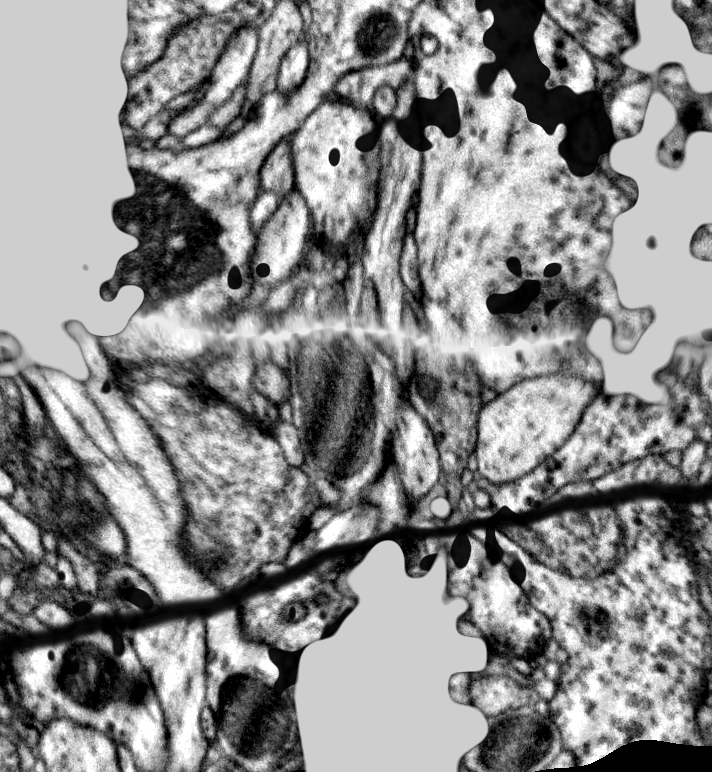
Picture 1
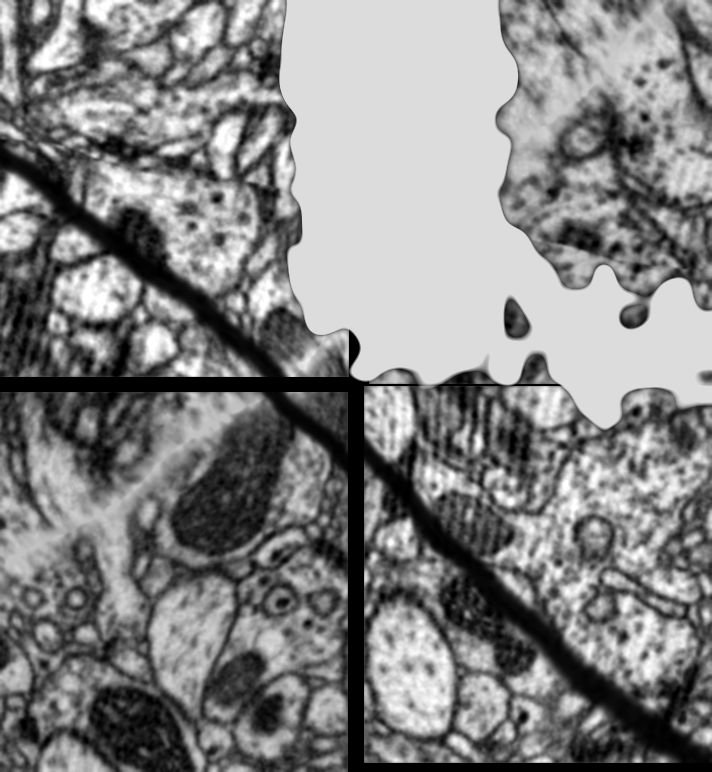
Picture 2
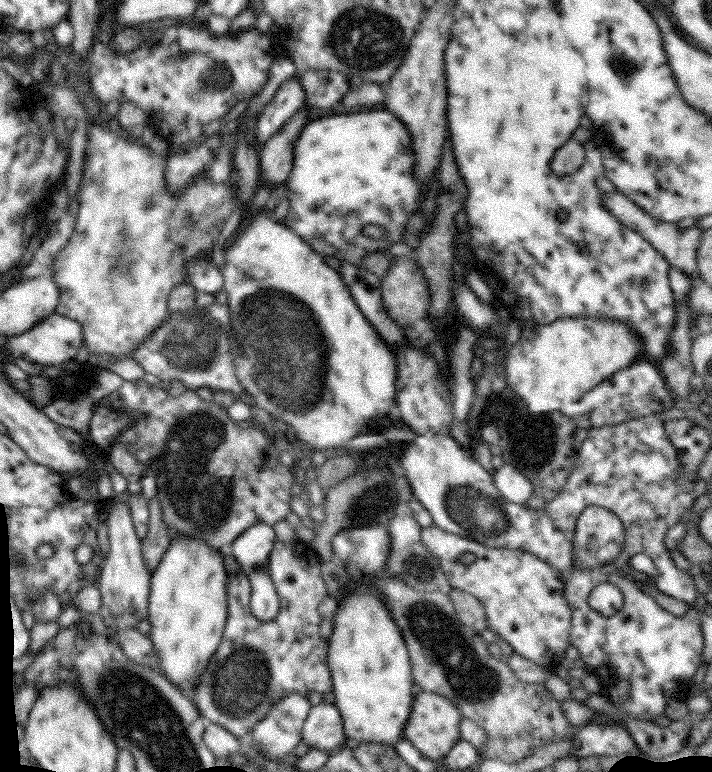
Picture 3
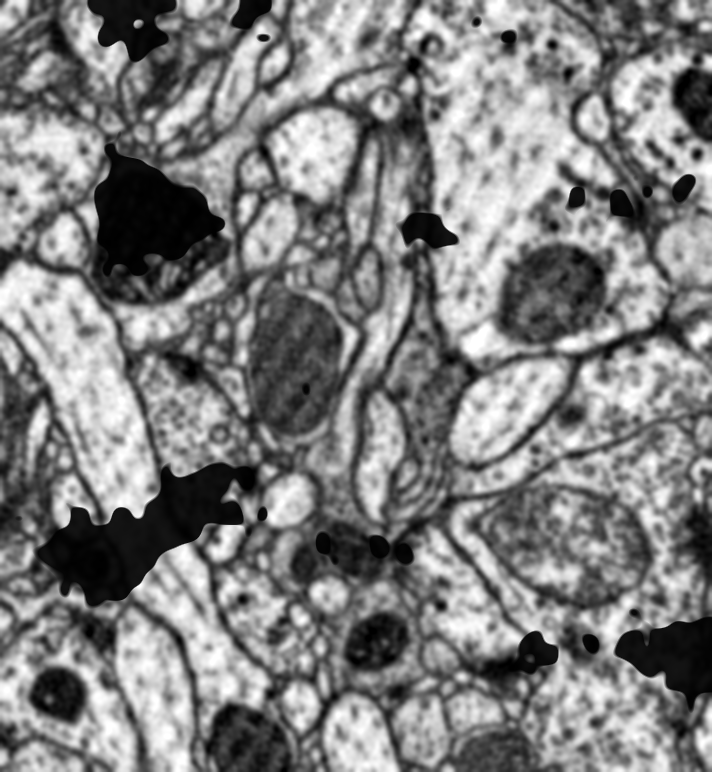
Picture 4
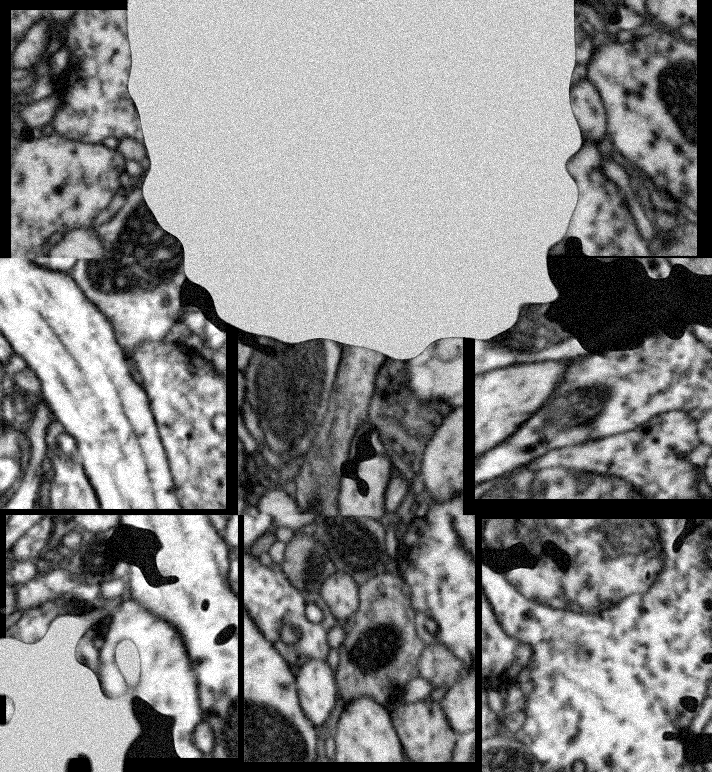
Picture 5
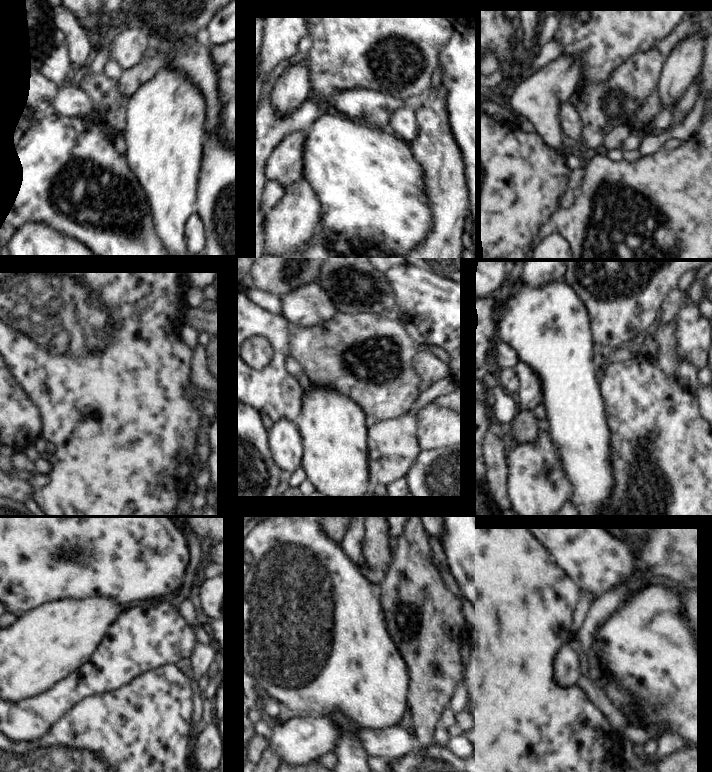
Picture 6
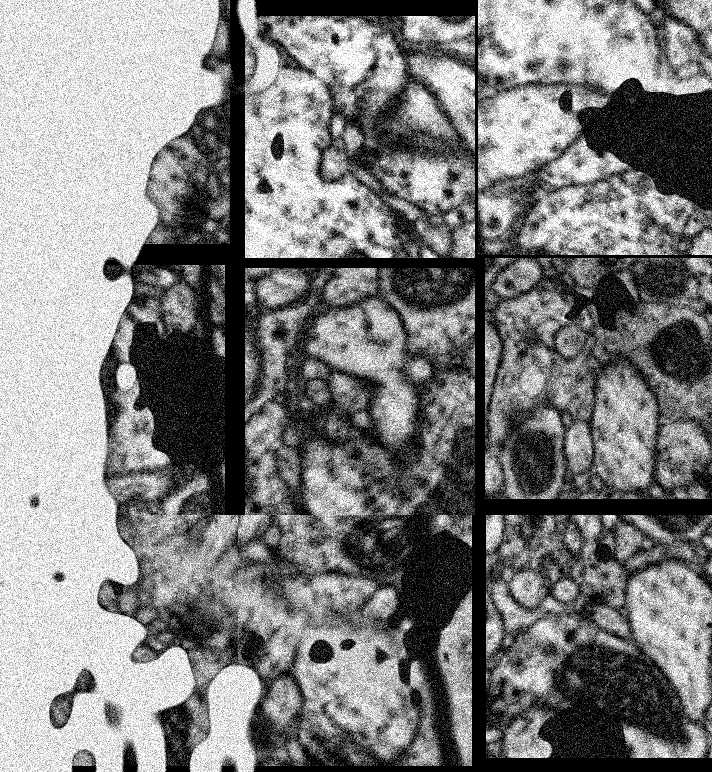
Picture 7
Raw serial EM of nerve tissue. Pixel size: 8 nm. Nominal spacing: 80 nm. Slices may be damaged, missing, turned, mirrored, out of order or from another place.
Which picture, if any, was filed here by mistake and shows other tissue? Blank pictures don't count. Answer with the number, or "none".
none

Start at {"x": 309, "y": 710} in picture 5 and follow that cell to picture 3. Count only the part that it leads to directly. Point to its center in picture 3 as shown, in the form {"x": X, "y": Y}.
{"x": 323, "y": 731}

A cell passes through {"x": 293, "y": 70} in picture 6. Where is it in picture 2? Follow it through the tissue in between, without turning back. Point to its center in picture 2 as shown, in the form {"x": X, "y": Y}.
{"x": 228, "y": 134}

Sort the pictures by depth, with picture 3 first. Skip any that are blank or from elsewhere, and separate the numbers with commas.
3, 2, 7, 6, 1, 4, 5

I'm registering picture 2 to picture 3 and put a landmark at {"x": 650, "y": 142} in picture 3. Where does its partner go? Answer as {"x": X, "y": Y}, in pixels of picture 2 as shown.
{"x": 665, "y": 136}

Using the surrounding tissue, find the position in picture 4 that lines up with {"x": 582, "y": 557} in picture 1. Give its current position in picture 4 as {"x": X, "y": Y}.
{"x": 582, "y": 576}

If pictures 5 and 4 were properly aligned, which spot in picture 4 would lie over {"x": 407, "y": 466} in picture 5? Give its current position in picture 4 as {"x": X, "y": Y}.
{"x": 423, "y": 442}

